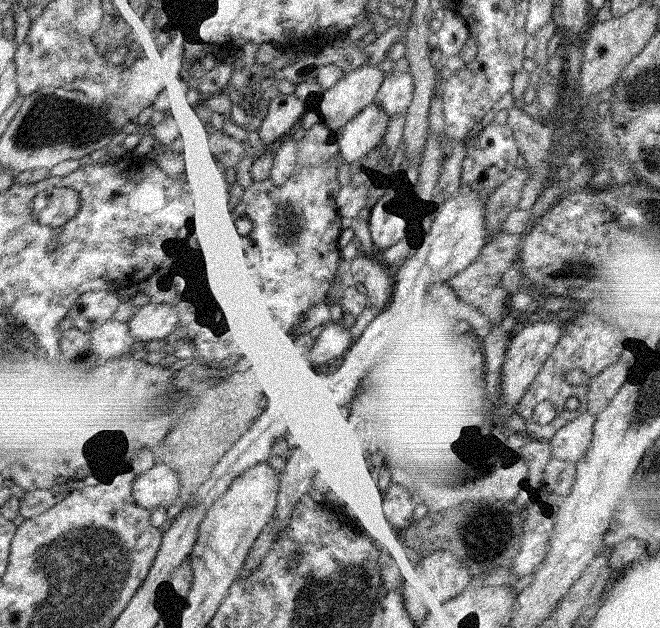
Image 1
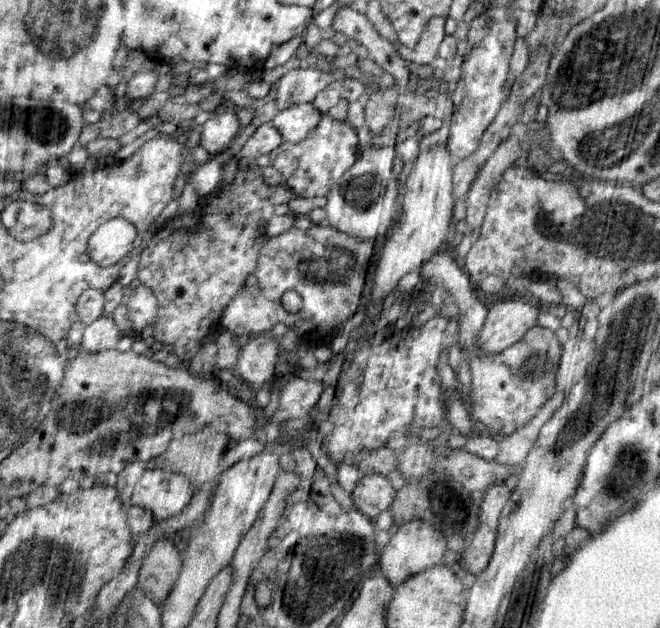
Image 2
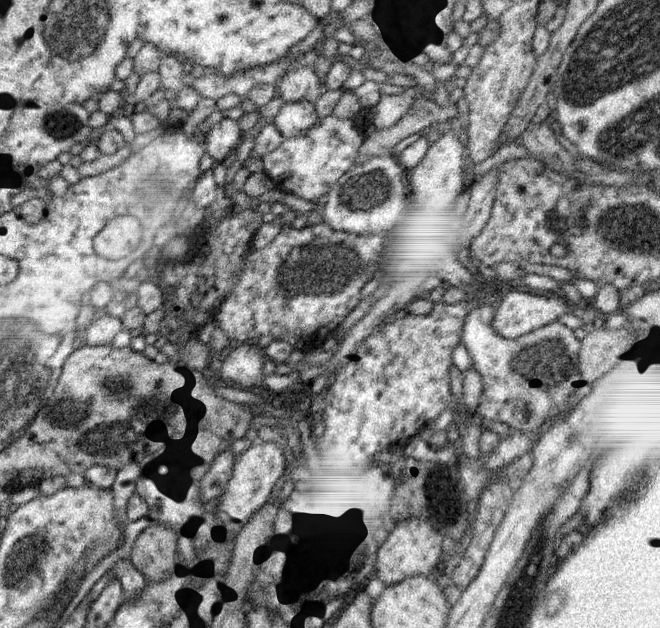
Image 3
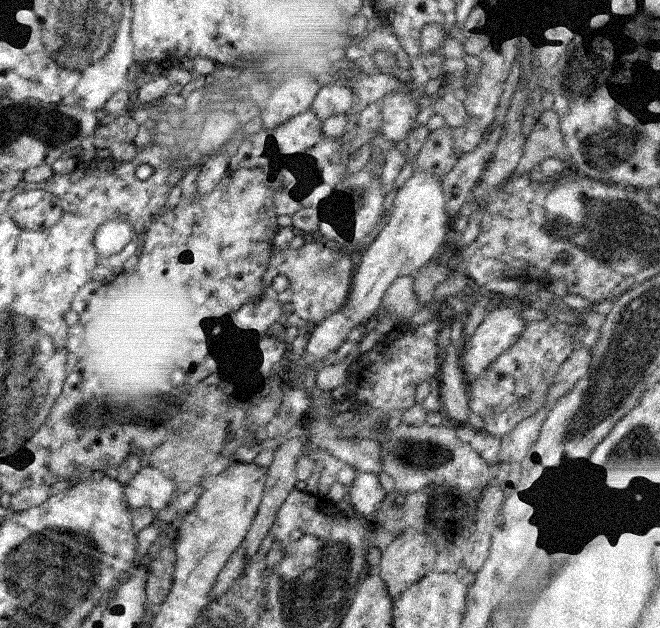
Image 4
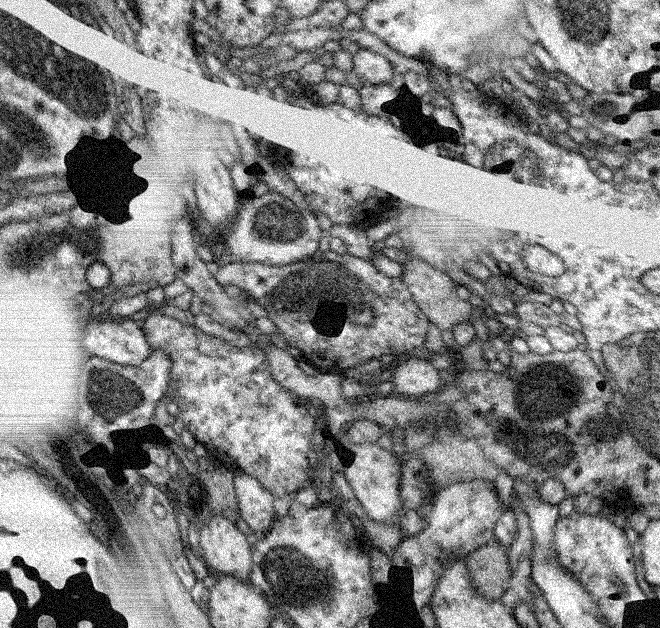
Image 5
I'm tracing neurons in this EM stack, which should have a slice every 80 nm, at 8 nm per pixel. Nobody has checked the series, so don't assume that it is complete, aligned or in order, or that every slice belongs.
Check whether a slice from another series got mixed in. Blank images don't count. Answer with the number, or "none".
none

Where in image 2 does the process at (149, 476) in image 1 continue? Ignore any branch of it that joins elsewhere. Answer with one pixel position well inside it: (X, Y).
(166, 494)

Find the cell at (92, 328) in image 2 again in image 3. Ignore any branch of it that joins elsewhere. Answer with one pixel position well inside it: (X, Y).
(102, 331)

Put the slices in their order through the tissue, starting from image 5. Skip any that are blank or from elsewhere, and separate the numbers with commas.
5, 3, 2, 4, 1

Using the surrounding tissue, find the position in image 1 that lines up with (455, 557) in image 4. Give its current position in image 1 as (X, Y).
(494, 568)

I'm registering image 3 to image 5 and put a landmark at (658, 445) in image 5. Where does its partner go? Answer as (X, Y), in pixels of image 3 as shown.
(0, 434)

